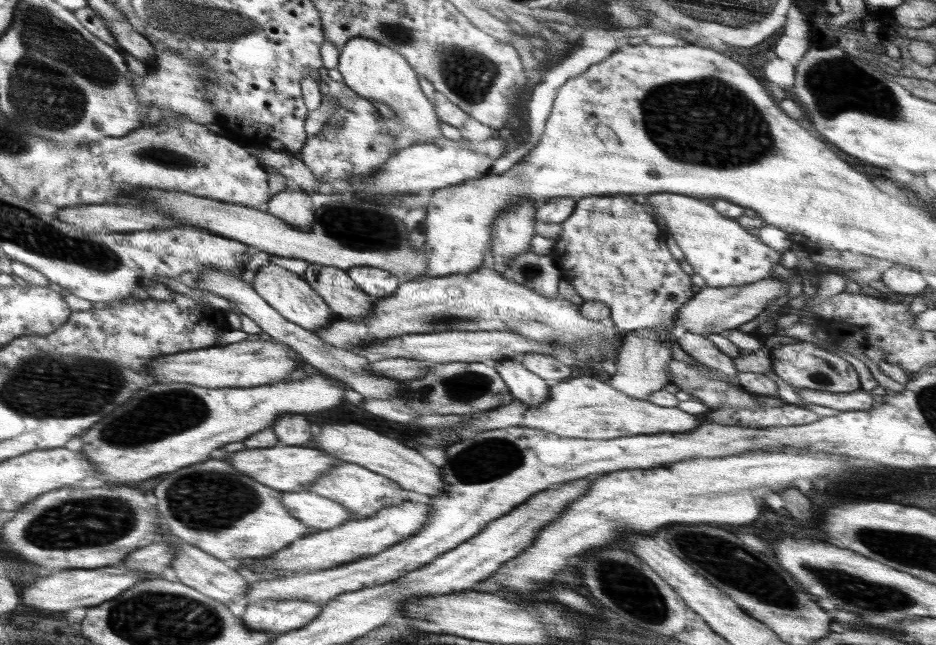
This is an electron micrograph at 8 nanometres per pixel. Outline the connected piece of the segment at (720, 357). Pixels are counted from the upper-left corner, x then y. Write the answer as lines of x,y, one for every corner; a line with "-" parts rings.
684,330
679,332
677,343
686,354
708,368
713,368
730,376
738,373
733,358
719,351
707,336

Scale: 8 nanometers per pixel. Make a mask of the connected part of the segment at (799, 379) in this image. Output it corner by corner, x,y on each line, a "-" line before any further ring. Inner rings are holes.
800,341
798,344
784,344
771,350
772,374
778,375
792,387
826,390
826,392
854,392
860,388
858,374
850,363
812,342

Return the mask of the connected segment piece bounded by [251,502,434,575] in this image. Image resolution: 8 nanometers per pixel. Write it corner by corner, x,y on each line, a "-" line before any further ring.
406,502
404,506
390,506
386,510
379,510
376,514
369,517
363,517
360,519
352,519
352,522
346,526
338,526
338,528
332,528
332,534
330,530
320,530
316,534
310,534
308,538
304,536
298,540
289,544
284,548
282,552
276,552
274,556
268,556
268,558
256,558
255,563
251,564
251,568
255,570
251,575
255,575
256,572
300,572
300,570
324,570
324,568
330,568
332,566
338,566
338,564
344,564
344,562
352,562
352,560
358,560
358,558
364,558
368,556
377,555
382,552
384,548
392,546
392,544
399,543
405,538
408,538
412,533
418,532
419,528
428,520
428,512
431,510
426,504
416,504
416,502

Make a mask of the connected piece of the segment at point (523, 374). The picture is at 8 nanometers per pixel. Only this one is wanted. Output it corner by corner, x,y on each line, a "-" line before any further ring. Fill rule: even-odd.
514,358
496,361
496,372
503,378
514,400
537,407
546,402
549,386
537,374
530,372

